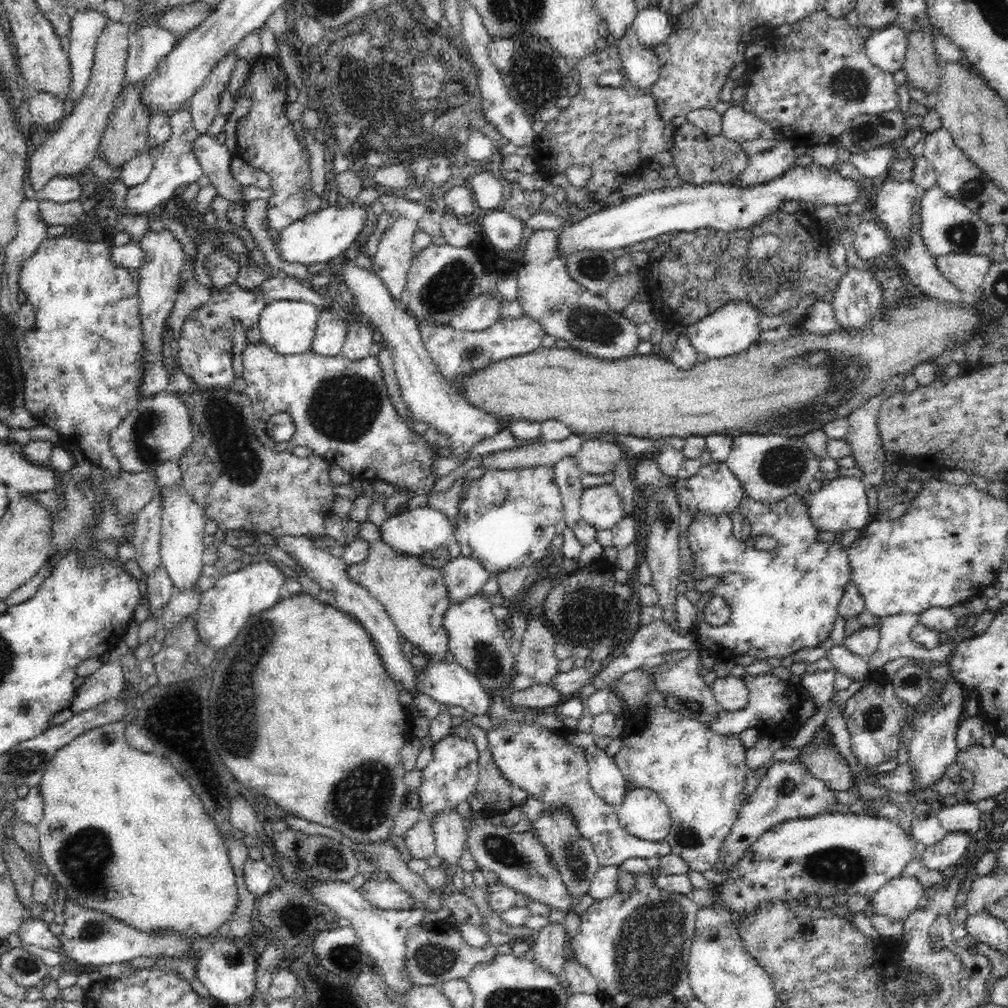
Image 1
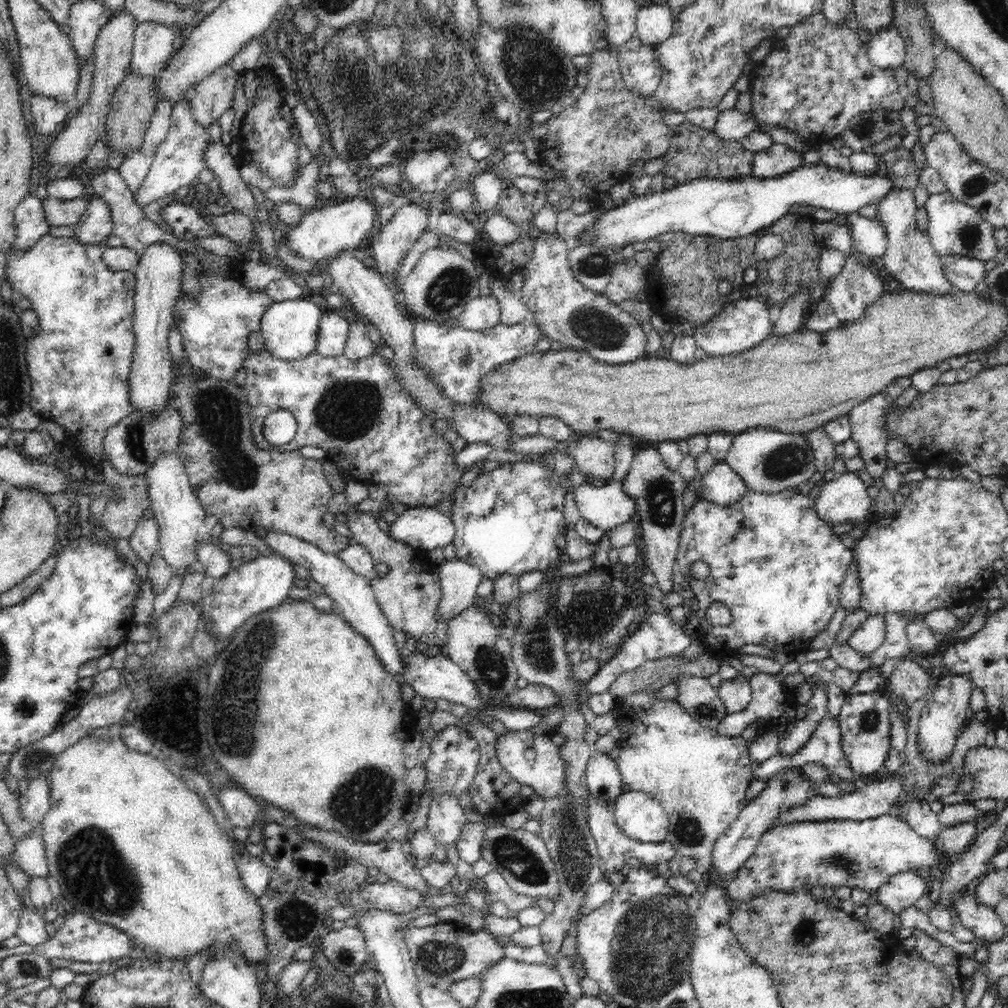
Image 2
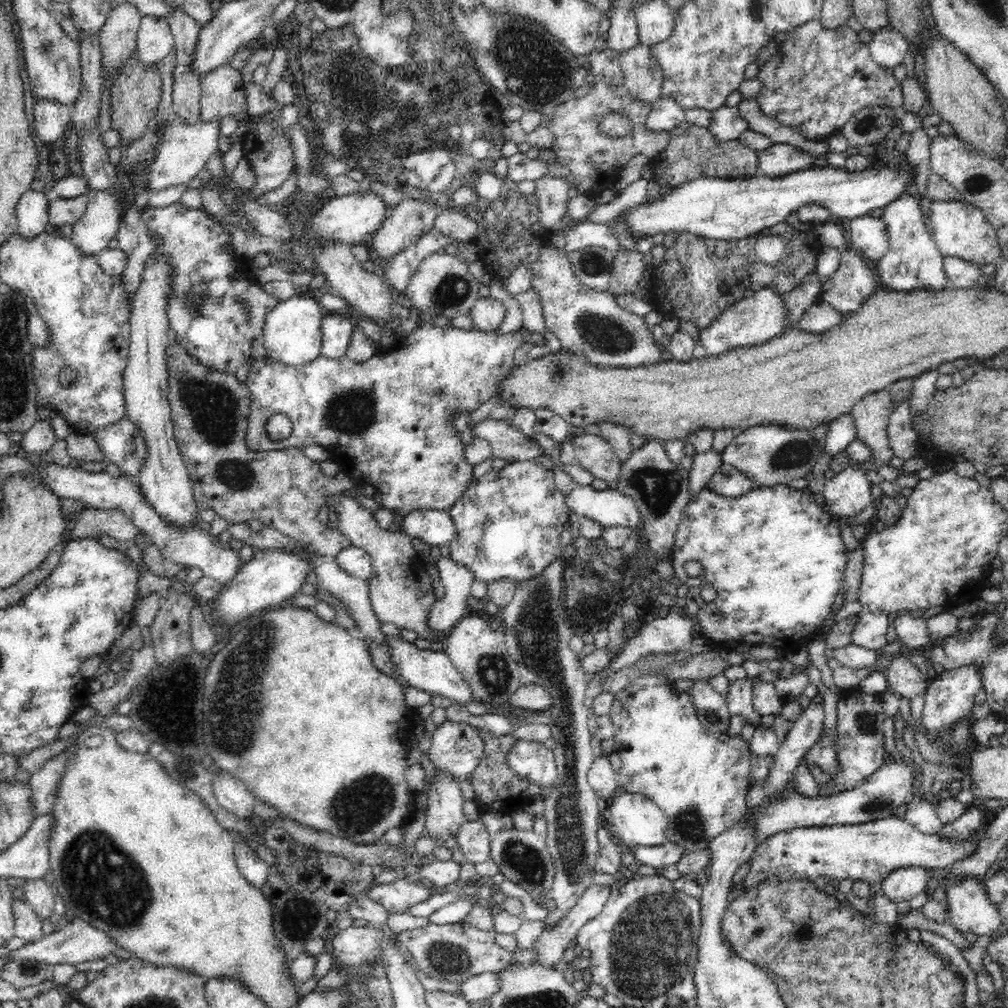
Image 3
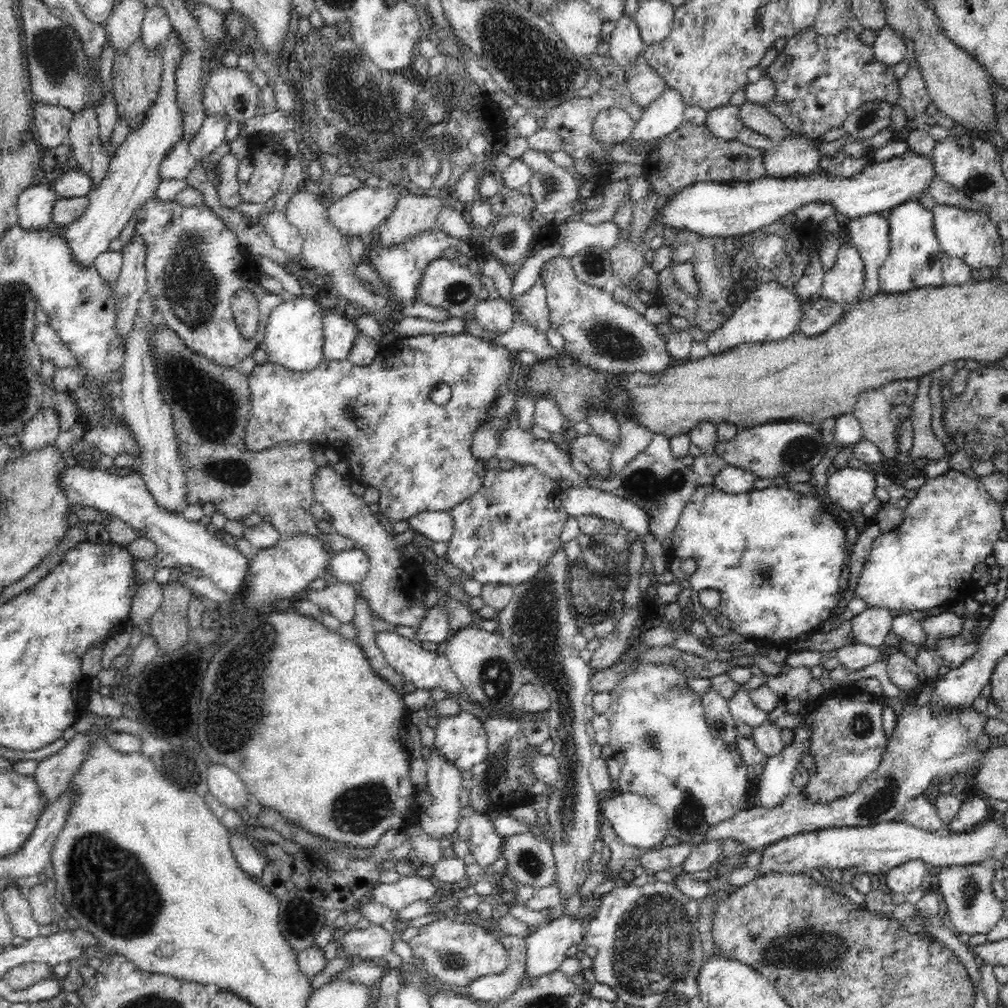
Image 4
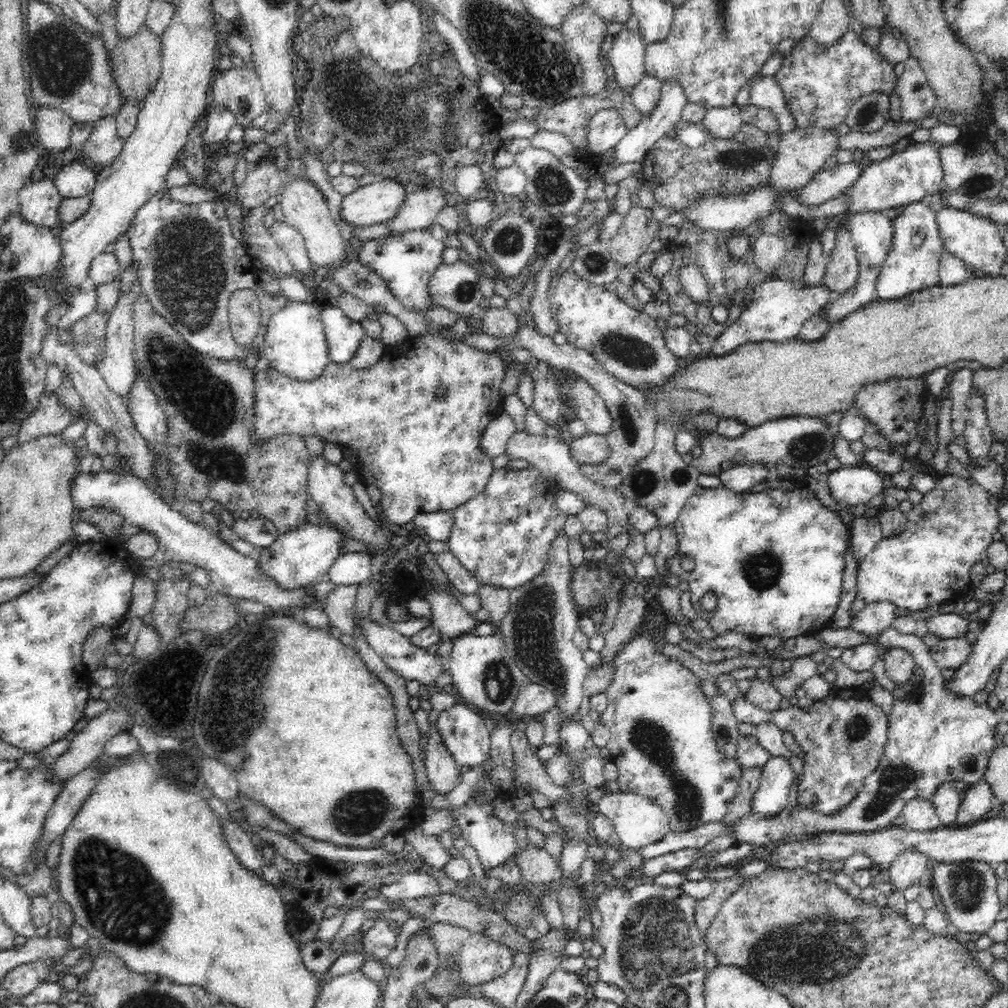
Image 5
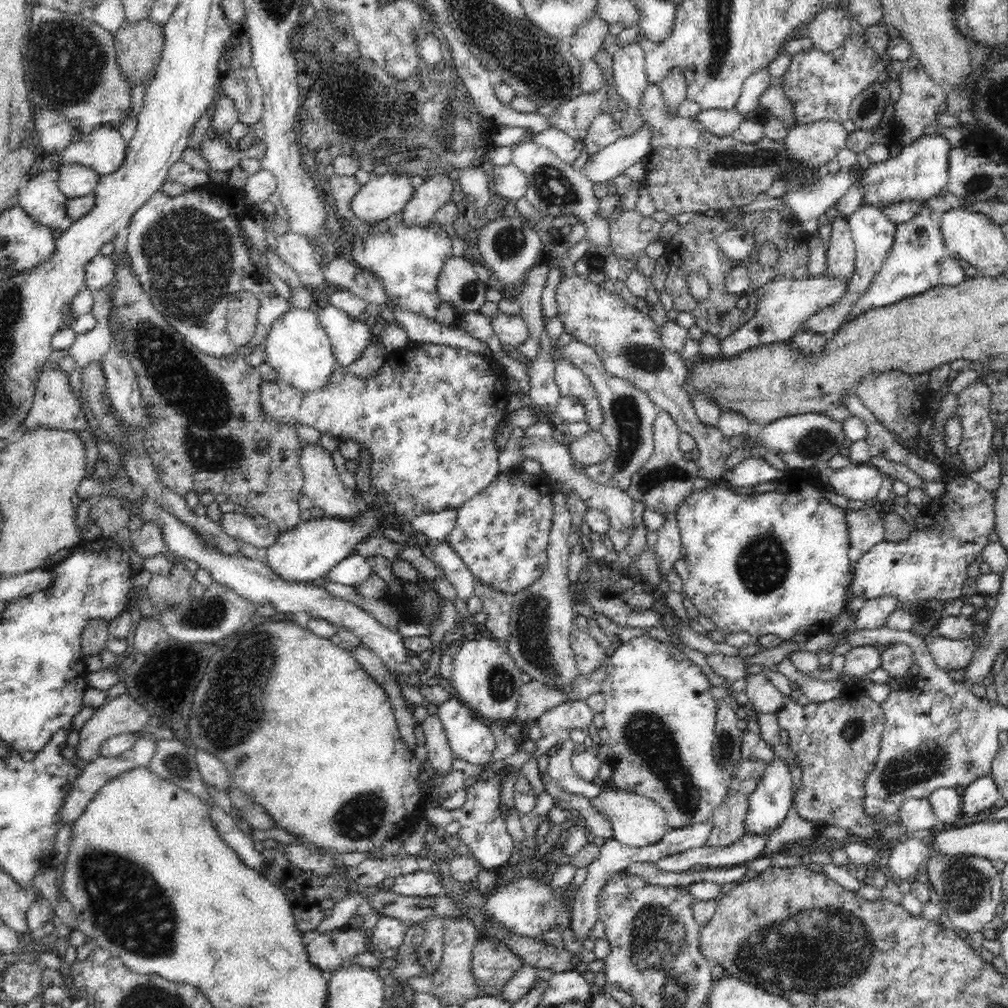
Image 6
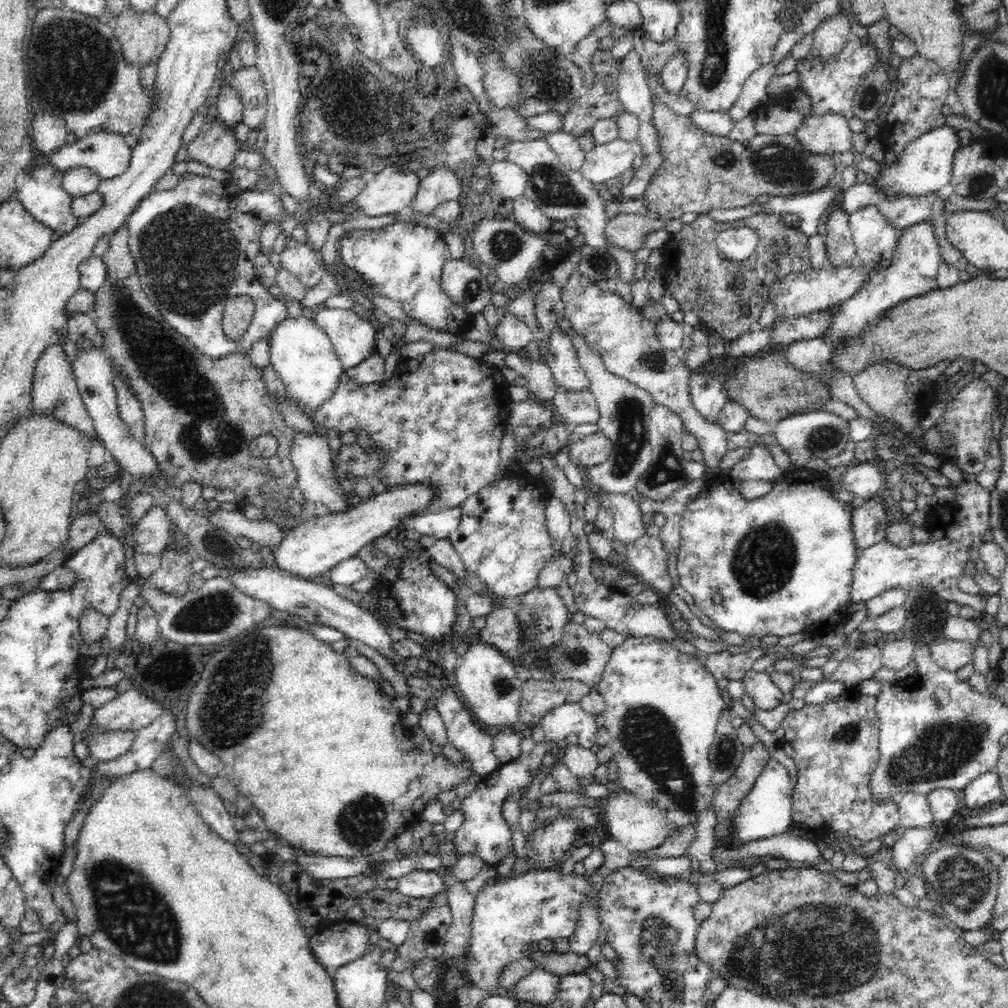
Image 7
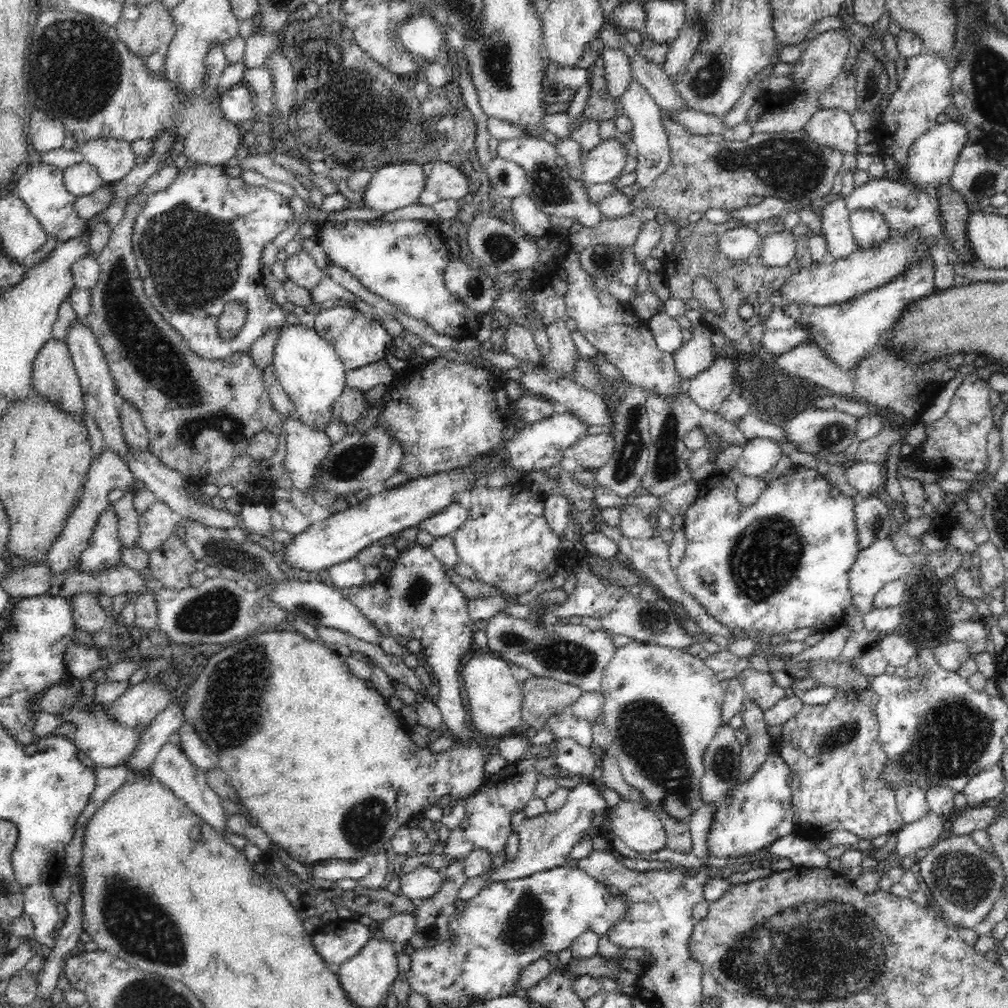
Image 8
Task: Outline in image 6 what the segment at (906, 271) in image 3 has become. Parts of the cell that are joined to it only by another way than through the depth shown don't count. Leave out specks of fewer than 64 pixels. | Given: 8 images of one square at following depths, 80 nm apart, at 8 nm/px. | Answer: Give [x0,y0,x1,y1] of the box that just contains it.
[845,201,946,322]

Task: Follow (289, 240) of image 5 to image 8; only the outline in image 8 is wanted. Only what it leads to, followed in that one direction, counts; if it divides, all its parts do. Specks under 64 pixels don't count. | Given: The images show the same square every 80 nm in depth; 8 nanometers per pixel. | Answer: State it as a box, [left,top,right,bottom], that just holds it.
[284,250,323,290]

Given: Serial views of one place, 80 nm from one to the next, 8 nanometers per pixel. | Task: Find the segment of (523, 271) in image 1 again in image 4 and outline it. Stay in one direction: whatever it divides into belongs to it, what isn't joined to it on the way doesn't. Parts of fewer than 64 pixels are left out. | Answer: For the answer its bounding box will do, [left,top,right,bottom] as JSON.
[539,256,672,375]

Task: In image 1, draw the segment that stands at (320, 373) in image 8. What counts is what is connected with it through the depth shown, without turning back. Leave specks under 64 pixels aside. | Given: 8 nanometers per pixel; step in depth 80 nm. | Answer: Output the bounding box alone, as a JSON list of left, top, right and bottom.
[259,300,320,355]

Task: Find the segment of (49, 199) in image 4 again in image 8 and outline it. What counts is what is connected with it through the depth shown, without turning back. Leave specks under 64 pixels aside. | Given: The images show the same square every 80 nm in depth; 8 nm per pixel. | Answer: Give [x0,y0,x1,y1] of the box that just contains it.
[14,162,87,243]

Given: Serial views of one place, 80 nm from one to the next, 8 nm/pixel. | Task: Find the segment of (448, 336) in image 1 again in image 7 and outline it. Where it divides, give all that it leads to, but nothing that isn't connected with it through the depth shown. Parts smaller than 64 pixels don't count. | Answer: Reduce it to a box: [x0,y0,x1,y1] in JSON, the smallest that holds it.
[313,347,512,512]

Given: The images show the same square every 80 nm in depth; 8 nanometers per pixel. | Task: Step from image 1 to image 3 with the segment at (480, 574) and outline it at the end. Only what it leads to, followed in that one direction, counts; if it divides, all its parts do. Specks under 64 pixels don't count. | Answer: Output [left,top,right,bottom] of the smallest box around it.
[428,557,474,636]

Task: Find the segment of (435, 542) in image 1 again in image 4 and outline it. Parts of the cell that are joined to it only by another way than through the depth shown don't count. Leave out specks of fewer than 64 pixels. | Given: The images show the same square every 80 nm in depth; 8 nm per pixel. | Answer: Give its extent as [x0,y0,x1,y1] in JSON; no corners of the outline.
[404,512,454,543]

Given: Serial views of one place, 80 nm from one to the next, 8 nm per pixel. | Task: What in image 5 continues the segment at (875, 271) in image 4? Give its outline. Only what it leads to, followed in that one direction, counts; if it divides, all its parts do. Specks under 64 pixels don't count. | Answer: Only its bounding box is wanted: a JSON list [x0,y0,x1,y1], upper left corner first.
[824,210,893,326]

